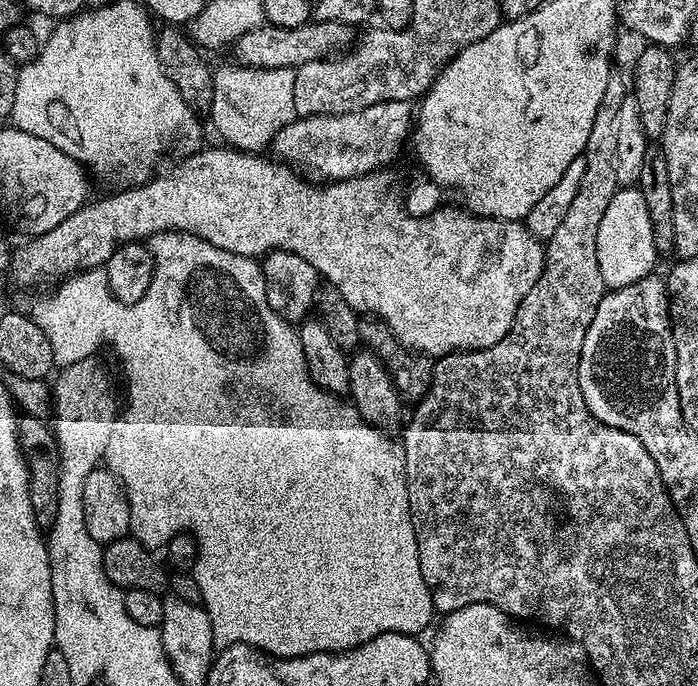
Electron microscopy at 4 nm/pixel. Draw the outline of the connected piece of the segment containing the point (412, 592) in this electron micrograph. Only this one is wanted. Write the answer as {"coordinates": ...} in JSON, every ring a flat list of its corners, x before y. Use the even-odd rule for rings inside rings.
{"coordinates":[[159,232,159,234,157,234,157,235,156,235,156,236,154,236,154,237,151,237,151,239,149,239,149,240,148,240,148,241,147,241,147,245,148,245,148,249,149,249,149,250,150,250,150,251,151,251,151,252,152,252,152,257,153,257,153,258,154,258,154,278,153,278,153,279,152,279,152,281,151,281,151,282,150,282,150,290,146,290,146,294,145,294,145,295,144,295,144,296,143,296,143,297,142,297,142,299,141,299,141,300,140,300,140,303,139,303,139,307,140,307,140,308,141,308,141,309,143,309,143,308,144,308,144,312,145,312,145,314,146,314,146,315,148,315,148,316,149,316,149,317,148,317,148,316,146,316,146,317,147,317,147,318,140,318,140,319,138,319,138,320,136,320,136,311,137,311,137,309,136,309,136,308,135,308,135,307,132,307,132,306,129,306,129,305,127,305,127,304,123,304,123,303,122,303,122,302,118,302,118,301,117,301,117,300,115,300,115,298,113,298,113,296,112,296,112,291,111,291,111,290,110,290,110,286,109,286,109,285,108,285,108,279,107,279,107,278,106,278,106,274,105,274,105,273,104,273,104,270,103,270,103,267,98,267,98,268,89,268,89,269,87,269,87,270,81,270,81,271,79,271,79,272,77,272,77,273,75,273,75,274,73,274,73,275,71,275,71,276,69,276,69,277,67,277,67,278,65,278,65,279,63,279,63,280,61,280,61,281,59,281,59,283,57,283,57,284,56,284,56,285,55,285,55,288,56,288,56,294,54,294,54,295,52,295,52,296,48,296,48,297,46,297,46,298,45,298,45,300,44,300,44,305,42,305,42,306,41,306,41,308,40,308,40,312,41,312,41,314,42,314,42,315,44,315,44,320,43,320,43,319,41,319,41,320,40,320,40,321,39,321,39,326,40,326,40,328,41,328,41,329,42,329,42,331,43,331,43,332,44,332,44,333,45,333,45,334,46,334,46,338,50,338,50,339,51,339,51,340,52,340,52,353,53,353,53,354,54,354,54,365,56,365,56,366,67,366,67,365,69,365,69,364,73,364,73,363,74,363,74,362,82,362,82,361,83,361,83,360,87,360,87,359,89,359,89,357,91,357,91,356,92,356,92,355,93,355,93,354,96,354,96,351,98,351,98,350,99,350,99,348,104,348,104,347,106,347,106,346,107,346,107,344,109,344,109,349,112,349,112,350,124,350,124,352,123,352,123,354,122,354,122,355,121,355,121,356,148,356,148,360,140,360,140,364,136,364,136,360,128,360,128,361,127,361,127,362,126,362,126,363,124,363,124,364,123,364,123,365,122,365,122,368,132,368,132,380,129,380,129,381,127,381,127,384,126,384,126,387,128,387,128,405,126,405,126,406,125,406,125,408,124,408,124,405,123,405,123,408,122,408,122,411,121,411,121,412,120,412,120,413,119,413,119,415,117,415,117,417,116,417,116,421,115,421,115,422,114,422,114,431,113,431,113,432,112,432,112,433,110,433,110,446,109,446,109,447,108,447,108,454,107,454,107,457,106,457,106,467,107,467,107,468,108,468,108,469,109,469,109,470,110,470,110,471,111,471,111,472,112,472,112,473,114,473,114,474,115,474,115,475,116,475,116,476,117,476,117,478,118,478,118,479,119,479,119,480,120,480,120,481,121,481,121,482,122,482,122,486,123,486,123,487,124,487,124,489,125,489,125,490,126,490,126,494,127,494,127,495,128,495,128,501,129,501,129,502,130,502,130,536,131,536,131,539,133,539,133,540,137,540,137,541,138,541,138,543,139,543,139,544,142,544,142,545,144,545,144,547,145,547,145,548,147,548,147,549,149,549,149,550,157,550,157,549,156,549,156,548,160,548,160,549,163,549,163,548,164,548,164,547,165,547,165,546,166,546,166,545,168,545,168,543,169,543,169,542,170,542,170,538,174,538,174,534,178,534,178,533,179,533,179,532,183,532,183,531,186,531,186,532,190,532,190,533,192,533,192,535,193,535,193,536,195,536,195,537,196,537,196,545,197,545,197,546,198,546,198,558,197,558,197,559,196,559,196,565,195,565,195,566,194,566,194,567,193,567,193,568,192,568,192,571,191,571,191,573,190,573,190,574,191,574,191,576,193,576,193,577,194,577,194,578,195,578,195,579,196,579,196,581,197,581,197,582,198,582,198,590,202,590,202,598,201,598,201,599,200,599,200,604,201,604,201,605,202,605,202,606,203,606,203,608,205,608,205,610,207,610,207,611,208,611,208,617,209,617,209,618,210,618,210,626,211,626,211,627,212,627,212,637,213,637,213,638,214,638,214,642,215,642,215,643,216,643,216,648,217,648,217,649,222,649,222,648,225,648,225,647,226,647,226,646,230,646,230,645,231,645,231,644,248,644,248,645,250,645,250,647,252,647,252,648,259,648,259,649,261,649,261,650,264,650,264,649,266,649,266,652,267,652,267,655,269,655,269,656,271,656,271,657,273,657,273,658,279,658,279,659,281,659,281,660,288,660,288,659,290,659,290,657,291,657,291,656,293,656,293,655,294,655,294,656,309,656,309,655,310,655,310,654,318,654,318,653,319,653,319,652,347,652,347,651,348,651,348,649,350,649,350,648,356,648,356,647,358,647,358,645,359,645,359,644,365,644,365,643,366,643,366,642,370,642,370,641,371,641,371,640,373,640,373,638,374,638,374,637,376,637,376,636,377,636,377,635,378,635,378,634,386,634,386,633,387,633,387,632,397,632,397,633,398,633,398,634,406,634,406,635,407,635,407,636,415,636,415,637,419,637,419,636,420,636,420,635,421,635,421,633,420,633,420,632,424,632,424,631,426,631,426,630,427,630,427,628,428,628,428,623,430,623,430,622,431,622,431,620,432,620,432,616,433,616,433,617,434,617,434,609,433,609,433,606,432,606,432,591,431,591,431,590,429,590,429,589,428,589,428,587,427,587,427,586,426,586,426,582,425,582,425,581,424,581,424,579,423,579,423,578,422,578,422,570,421,570,421,569,420,569,420,563,419,563,419,562,418,562,418,542,417,542,417,541,416,541,416,535,415,535,415,534,414,534,414,526,413,526,413,525,412,525,412,519,411,519,411,518,410,518,410,498,409,498,409,497,408,497,408,487,407,487,407,486,406,486,406,478,405,478,405,477,404,477,404,457,403,457,403,455,402,455,402,452,401,452,401,449,400,449,400,448,399,448,399,447,398,447,398,444,397,444,397,441,396,441,396,444,395,444,395,442,394,442,394,441,392,441,392,440,387,440,387,438,386,438,386,437,384,437,384,436,387,436,387,435,385,435,385,433,384,433,384,432,383,432,383,431,381,431,381,429,378,429,378,428,375,428,375,427,374,427,374,426,373,426,373,425,372,425,372,424,366,424,366,423,365,423,365,422,364,422,364,420,363,420,363,418,361,418,361,416,360,416,360,411,358,411,358,410,357,410,357,408,355,408,355,407,354,407,354,406,353,406,353,405,352,405,352,404,351,404,351,403,348,403,348,402,345,402,345,404,340,404,340,403,344,403,344,402,342,402,342,400,341,400,341,397,339,397,339,396,333,396,333,395,332,395,332,393,331,393,331,392,324,392,324,391,323,391,323,390,321,390,321,388,319,388,319,386,318,386,318,385,316,385,316,383,315,383,315,382,313,382,313,380,312,380,312,379,311,379,311,378,310,378,310,374,309,374,309,373,308,373,308,367,307,367,307,366,306,366,306,358,305,358,305,357,304,357,304,355,303,355,303,354,302,354,302,342,301,342,301,341,300,341,300,334,299,334,299,331,297,331,297,329,296,329,296,328,295,328,295,327,293,327,293,325,292,325,292,324,291,324,291,323,289,323,289,321,287,321,287,320,285,320,285,319,284,319,284,317,282,317,282,316,280,316,280,315,278,315,278,314,277,314,277,312,275,312,275,310,273,310,273,309,272,309,272,307,271,307,271,306,270,306,270,302,269,302,269,301,268,301,268,299,267,299,267,298,266,298,266,286,265,286,265,285,264,285,264,269,263,269,263,267,261,267,261,265,260,265,260,264,259,264,259,263,257,263,257,261,256,261,256,260,255,260,255,259,253,259,253,257,251,257,251,256,239,256,239,255,238,255,238,254,230,254,230,250,222,250,222,249,221,249,221,248,219,248,219,247,218,247,218,246,214,246,214,245,213,245,213,244,211,244,211,243,210,243,210,242,206,242,206,241,205,241,205,240,203,240,203,239,202,239,202,238,198,238,198,237,197,237,197,236,191,236,191,235,190,235,190,234,189,234,189,232],[146,328,150,328,150,330,151,330,151,332,153,332,153,333,154,333,154,334,153,334,153,336,148,336,148,344,143,344,143,343,142,343,142,342,141,342,141,340,140,340,140,339,141,339,141,338,142,338,142,330,146,330],[134,340,140,340,140,348,136,348,136,352,128,352,128,348,130,348,130,346,132,346,132,344,134,344]]}

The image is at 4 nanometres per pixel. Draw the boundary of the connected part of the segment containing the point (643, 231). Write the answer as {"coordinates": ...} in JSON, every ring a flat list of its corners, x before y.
{"coordinates":[[636,186,630,188,617,187,614,198,610,198,610,207,602,218,602,226,598,226,598,270,602,270,602,278,609,289,630,286,642,278,653,275,658,253,654,238,654,226,650,222,649,211,646,210,645,199]]}

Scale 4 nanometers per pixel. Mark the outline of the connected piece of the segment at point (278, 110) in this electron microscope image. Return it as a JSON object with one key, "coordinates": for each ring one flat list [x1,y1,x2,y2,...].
{"coordinates":[[233,64,234,66,224,66,218,68,213,76,215,78,214,84,214,98,208,111,208,118,211,118,212,124,221,140,227,147,235,148,237,151,263,151,271,145,271,140,276,136,278,130,286,126,290,121,297,119,296,111,294,110,294,78,296,77,296,69,290,67,274,67,274,68,260,68,260,67,246,67,241,64]]}

